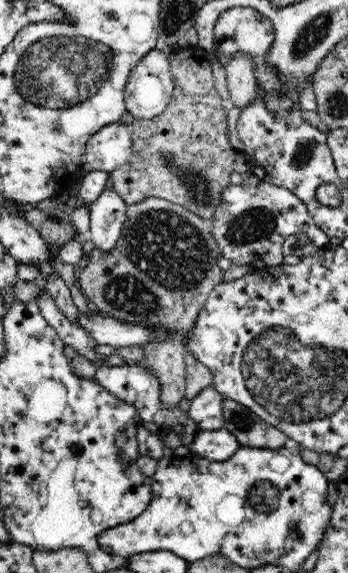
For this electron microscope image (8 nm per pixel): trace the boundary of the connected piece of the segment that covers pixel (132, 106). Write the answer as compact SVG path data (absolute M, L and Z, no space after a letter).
M159 48L145 53L132 70L126 89L126 109L137 119L154 119L173 98L174 80L168 53Z

